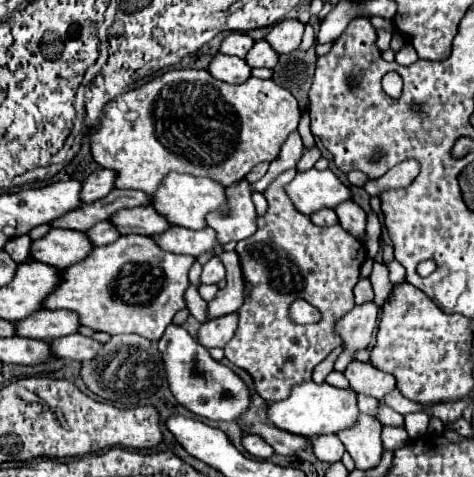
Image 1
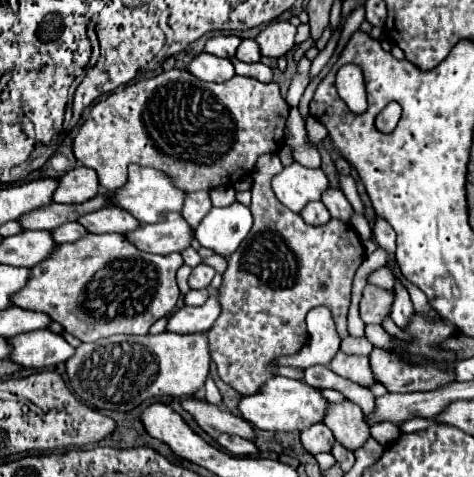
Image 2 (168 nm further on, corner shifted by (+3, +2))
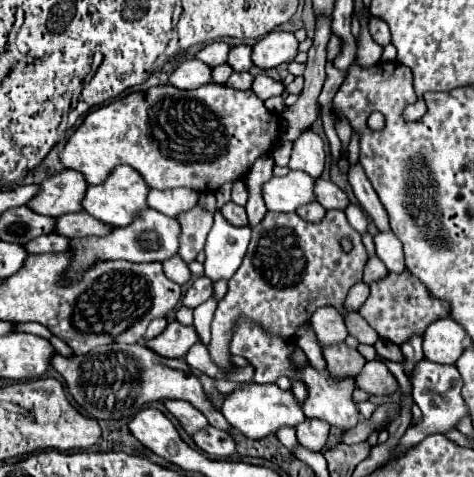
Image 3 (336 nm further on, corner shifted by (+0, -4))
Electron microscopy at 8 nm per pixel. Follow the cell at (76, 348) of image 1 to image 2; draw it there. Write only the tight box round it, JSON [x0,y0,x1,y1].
[8,329,74,369]

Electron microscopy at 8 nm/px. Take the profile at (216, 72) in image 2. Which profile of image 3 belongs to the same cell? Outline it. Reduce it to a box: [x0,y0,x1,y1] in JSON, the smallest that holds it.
[169,59,213,89]

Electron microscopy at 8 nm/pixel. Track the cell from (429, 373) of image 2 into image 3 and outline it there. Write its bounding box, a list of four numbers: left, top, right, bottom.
[355,359,399,395]

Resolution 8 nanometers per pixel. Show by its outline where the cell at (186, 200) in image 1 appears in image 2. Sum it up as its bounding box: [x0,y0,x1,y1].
[110,165,186,223]

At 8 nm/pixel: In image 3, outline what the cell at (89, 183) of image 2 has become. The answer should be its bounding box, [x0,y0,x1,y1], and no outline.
[29,169,89,217]

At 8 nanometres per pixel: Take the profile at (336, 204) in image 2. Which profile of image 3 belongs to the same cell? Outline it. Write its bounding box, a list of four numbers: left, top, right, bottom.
[315,179,349,211]

